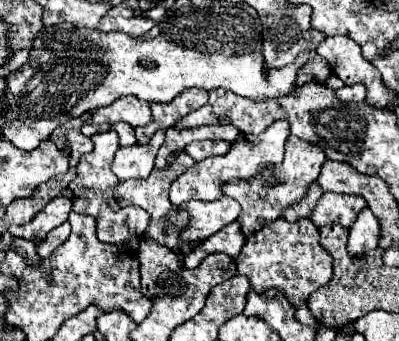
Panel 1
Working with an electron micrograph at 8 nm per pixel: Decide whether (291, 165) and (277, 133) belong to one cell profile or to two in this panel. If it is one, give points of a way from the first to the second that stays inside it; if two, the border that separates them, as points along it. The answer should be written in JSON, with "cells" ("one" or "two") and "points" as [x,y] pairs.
{"cells":"two","points":[[225,195],[222,186],[228,184],[229,181],[251,180],[253,177],[261,174],[268,164],[277,164],[284,160],[285,143],[290,135]]}

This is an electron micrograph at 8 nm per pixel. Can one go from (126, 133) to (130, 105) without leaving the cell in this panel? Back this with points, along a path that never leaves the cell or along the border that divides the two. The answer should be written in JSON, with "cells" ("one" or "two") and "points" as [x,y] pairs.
{"cells":"two","points":[[110,126],[115,123],[123,122],[128,123],[130,126],[134,127]]}

